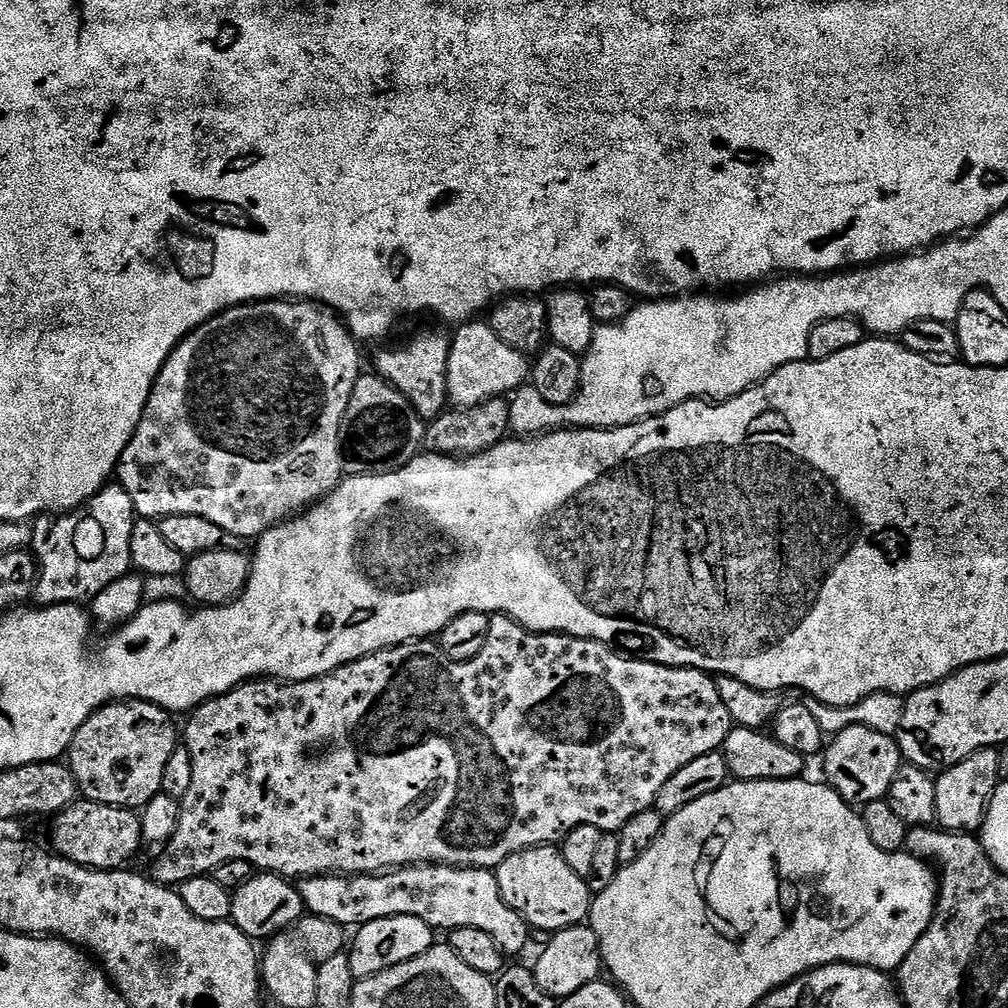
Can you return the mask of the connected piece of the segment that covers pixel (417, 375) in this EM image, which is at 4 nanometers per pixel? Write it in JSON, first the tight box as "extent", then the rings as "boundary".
{"extent":[375,332,450,422],"boundary":[[[420,332],[405,348],[392,348],[376,356],[375,371],[393,384],[418,410],[425,422],[431,422],[445,411],[448,399],[448,359],[450,340],[440,332]]]}

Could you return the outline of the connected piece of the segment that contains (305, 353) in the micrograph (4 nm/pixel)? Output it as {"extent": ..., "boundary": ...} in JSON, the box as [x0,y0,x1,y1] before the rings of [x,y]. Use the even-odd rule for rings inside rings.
{"extent":[116,300,362,542],"boundary":[[[253,300],[251,304],[227,308],[198,326],[172,351],[170,358],[166,358],[158,378],[152,383],[150,398],[138,422],[138,430],[134,430],[134,438],[130,438],[116,466],[118,483],[124,487],[126,494],[130,494],[137,517],[159,521],[165,516],[201,516],[206,518],[206,522],[214,522],[214,526],[222,526],[228,535],[237,538],[245,536],[252,542],[275,524],[283,524],[317,500],[324,499],[337,488],[345,475],[344,455],[340,452],[340,427],[350,402],[350,394],[354,394],[354,382],[358,382],[362,375],[359,347],[361,345],[356,337],[348,331],[347,324],[337,313],[311,300]]]}

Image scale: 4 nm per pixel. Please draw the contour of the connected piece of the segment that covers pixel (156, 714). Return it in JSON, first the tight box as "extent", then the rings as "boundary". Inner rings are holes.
{"extent":[66,700,178,810],"boundary":[[[117,700],[105,704],[74,734],[66,753],[66,763],[76,779],[77,789],[83,799],[119,808],[142,810],[162,790],[162,777],[166,775],[166,762],[178,747],[178,724],[173,717],[158,705],[148,700]]]}

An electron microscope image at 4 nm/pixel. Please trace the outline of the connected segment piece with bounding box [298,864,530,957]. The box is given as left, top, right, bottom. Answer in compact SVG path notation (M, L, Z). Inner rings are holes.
M410 864L375 874L329 874L326 876L306 876L299 881L300 897L305 909L311 915L330 918L345 926L369 924L378 918L391 916L417 916L426 921L433 919L432 912L448 912L456 926L478 926L478 930L491 932L494 942L509 957L516 956L524 948L524 935L530 932L524 917L510 911L498 890L495 871L486 868L461 868L455 864Z

